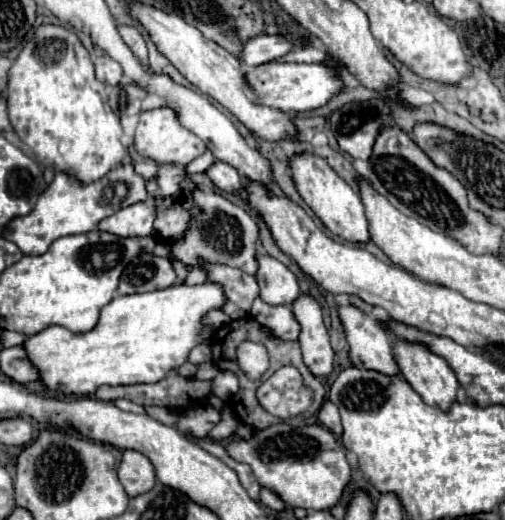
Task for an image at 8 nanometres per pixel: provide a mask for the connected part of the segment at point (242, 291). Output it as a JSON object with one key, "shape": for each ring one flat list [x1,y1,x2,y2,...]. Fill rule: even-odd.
{"shape":[[210,267,208,281,222,283,226,287,226,307,224,313,232,319,244,317,250,313,254,299,260,295,260,287,256,277,234,269,234,267]]}

